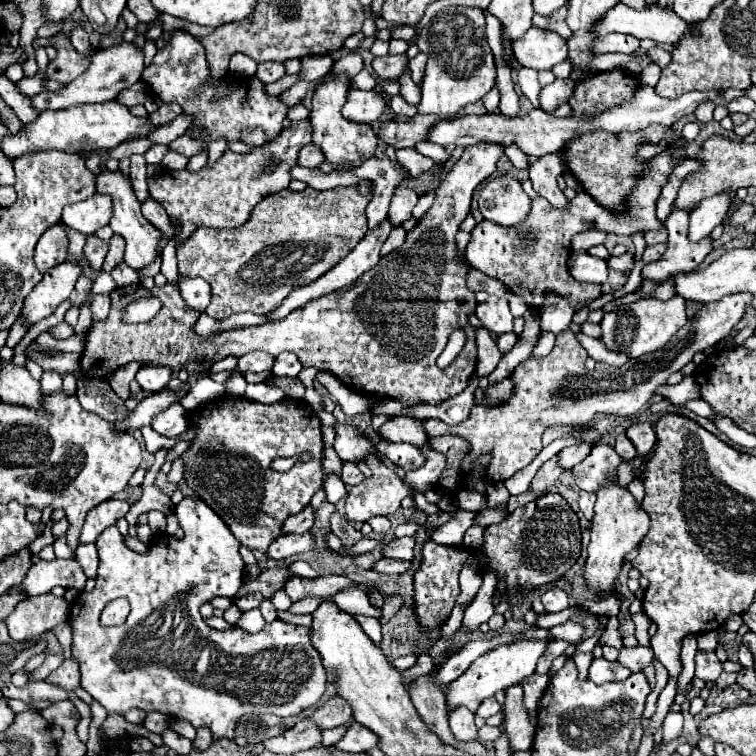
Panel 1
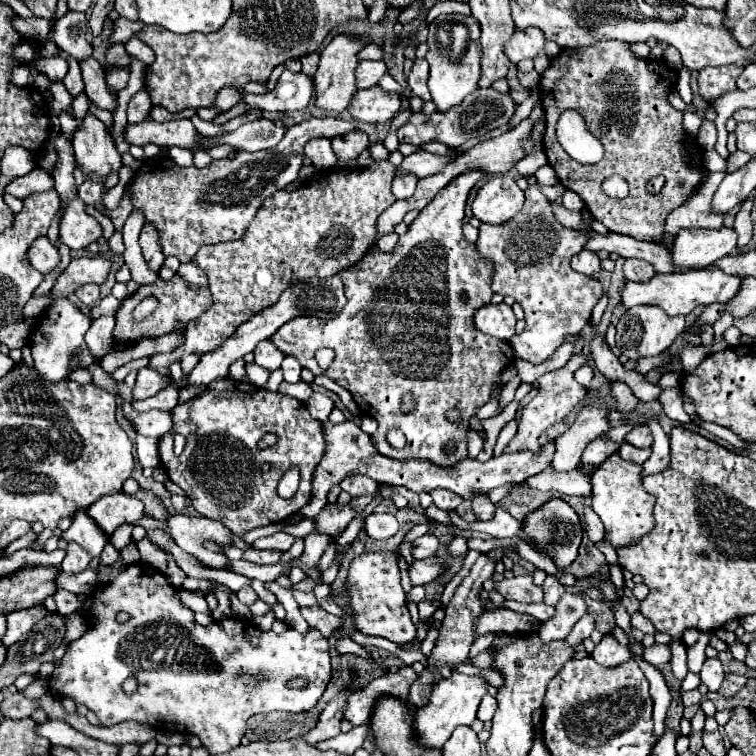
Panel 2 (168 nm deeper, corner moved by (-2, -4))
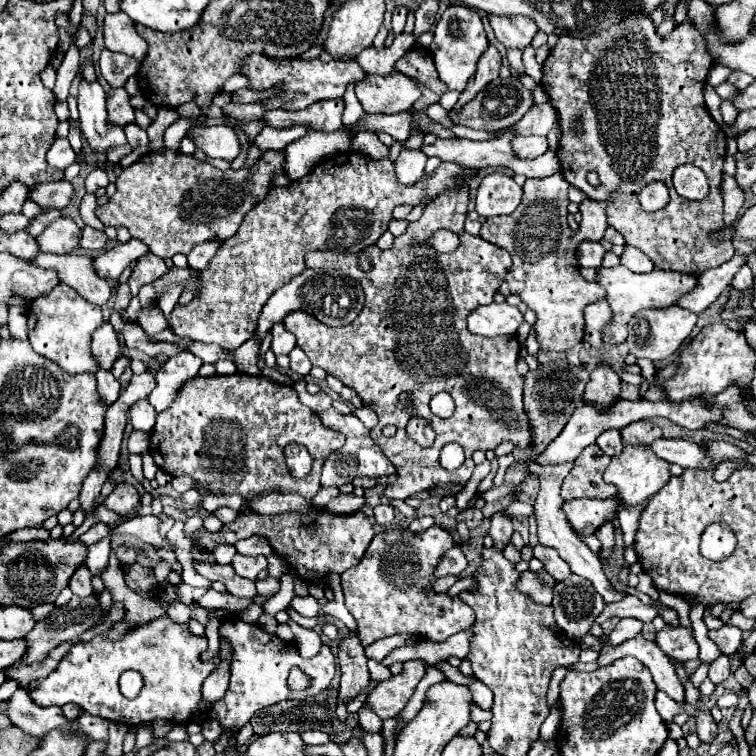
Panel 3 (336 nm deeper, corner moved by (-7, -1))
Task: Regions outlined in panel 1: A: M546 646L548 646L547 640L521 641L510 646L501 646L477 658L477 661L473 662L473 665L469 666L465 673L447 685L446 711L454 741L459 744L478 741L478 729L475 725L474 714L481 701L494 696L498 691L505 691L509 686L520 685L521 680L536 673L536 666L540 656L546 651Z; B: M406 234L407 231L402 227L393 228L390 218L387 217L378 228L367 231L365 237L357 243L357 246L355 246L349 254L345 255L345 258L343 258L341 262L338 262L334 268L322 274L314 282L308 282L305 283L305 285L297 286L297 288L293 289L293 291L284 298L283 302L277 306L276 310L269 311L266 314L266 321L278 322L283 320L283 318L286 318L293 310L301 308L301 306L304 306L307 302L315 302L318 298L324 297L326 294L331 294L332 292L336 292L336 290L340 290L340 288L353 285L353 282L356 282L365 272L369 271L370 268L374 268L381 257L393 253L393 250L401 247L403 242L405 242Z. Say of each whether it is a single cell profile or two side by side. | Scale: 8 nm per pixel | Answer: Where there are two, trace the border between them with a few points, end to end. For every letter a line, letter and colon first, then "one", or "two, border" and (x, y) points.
A: two, border (448, 713), (460, 706), (464, 706), (474, 713)
B: two, border (393, 228), (380, 247), (379, 254), (381, 256)

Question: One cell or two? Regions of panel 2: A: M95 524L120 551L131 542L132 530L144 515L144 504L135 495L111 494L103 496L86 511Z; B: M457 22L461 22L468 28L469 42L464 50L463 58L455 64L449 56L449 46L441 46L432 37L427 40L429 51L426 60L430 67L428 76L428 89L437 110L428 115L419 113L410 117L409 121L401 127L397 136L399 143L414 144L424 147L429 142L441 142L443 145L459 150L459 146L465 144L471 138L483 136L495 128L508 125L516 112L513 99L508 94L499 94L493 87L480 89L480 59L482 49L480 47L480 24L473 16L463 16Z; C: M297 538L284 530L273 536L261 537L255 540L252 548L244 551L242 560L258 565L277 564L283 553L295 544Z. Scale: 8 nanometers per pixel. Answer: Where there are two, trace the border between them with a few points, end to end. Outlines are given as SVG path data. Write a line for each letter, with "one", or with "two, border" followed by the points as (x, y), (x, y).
A: two, border (134, 526), (129, 522), (121, 523), (110, 536)
B: two, border (479, 89), (468, 94), (458, 105), (453, 105), (443, 111), (436, 111)
C: two, border (252, 548), (279, 549), (283, 552)

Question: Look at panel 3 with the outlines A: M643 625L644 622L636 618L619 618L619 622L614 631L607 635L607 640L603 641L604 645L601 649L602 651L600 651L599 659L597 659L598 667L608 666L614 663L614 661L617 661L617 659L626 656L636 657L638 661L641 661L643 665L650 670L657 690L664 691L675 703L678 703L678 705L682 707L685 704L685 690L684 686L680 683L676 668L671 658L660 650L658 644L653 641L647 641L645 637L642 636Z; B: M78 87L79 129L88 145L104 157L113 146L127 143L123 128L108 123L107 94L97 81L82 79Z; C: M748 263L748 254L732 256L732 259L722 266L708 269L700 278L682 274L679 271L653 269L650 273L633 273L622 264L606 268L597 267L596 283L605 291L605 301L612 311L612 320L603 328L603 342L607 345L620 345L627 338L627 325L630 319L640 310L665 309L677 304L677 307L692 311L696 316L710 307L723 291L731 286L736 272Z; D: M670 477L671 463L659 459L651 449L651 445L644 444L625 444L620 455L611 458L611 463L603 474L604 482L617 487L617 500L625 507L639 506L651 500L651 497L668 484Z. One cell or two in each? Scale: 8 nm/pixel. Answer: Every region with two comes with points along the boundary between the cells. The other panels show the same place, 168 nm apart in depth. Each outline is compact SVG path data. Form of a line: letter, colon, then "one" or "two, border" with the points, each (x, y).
A: two, border (640, 634), (618, 645), (604, 645)
B: one
C: two, border (699, 278), (694, 288), (684, 293), (677, 303)
D: one

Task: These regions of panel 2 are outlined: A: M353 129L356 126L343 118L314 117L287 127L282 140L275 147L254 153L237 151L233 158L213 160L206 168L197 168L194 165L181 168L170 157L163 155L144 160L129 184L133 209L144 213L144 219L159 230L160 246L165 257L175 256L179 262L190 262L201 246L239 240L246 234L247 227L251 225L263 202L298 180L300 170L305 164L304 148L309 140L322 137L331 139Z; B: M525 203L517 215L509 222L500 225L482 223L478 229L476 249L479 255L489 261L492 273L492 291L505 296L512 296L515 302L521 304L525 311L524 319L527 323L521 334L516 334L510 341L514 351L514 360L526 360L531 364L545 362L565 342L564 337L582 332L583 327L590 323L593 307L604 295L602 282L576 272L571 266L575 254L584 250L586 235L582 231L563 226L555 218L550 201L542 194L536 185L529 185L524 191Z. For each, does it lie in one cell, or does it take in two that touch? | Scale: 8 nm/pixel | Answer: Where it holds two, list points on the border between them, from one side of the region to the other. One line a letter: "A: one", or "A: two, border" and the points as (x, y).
A: one
B: one

